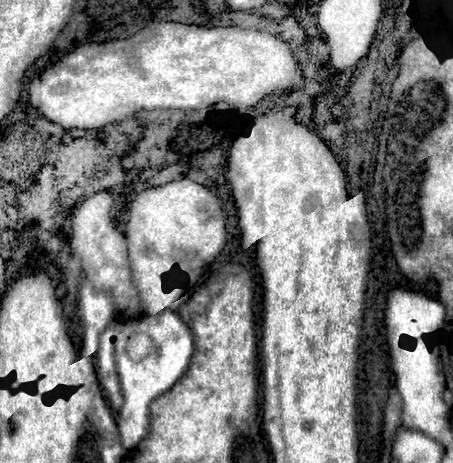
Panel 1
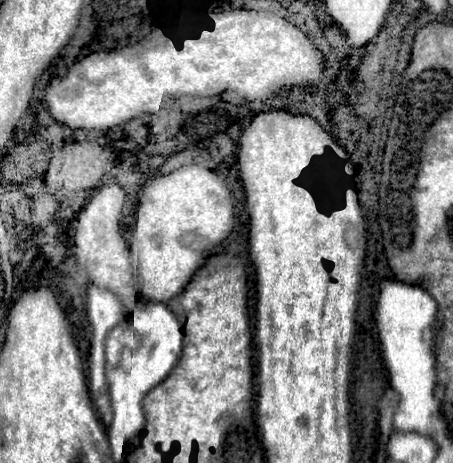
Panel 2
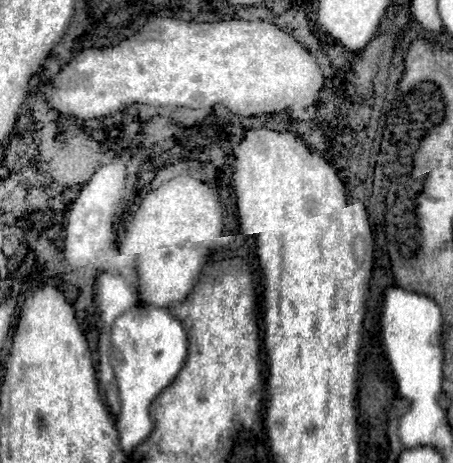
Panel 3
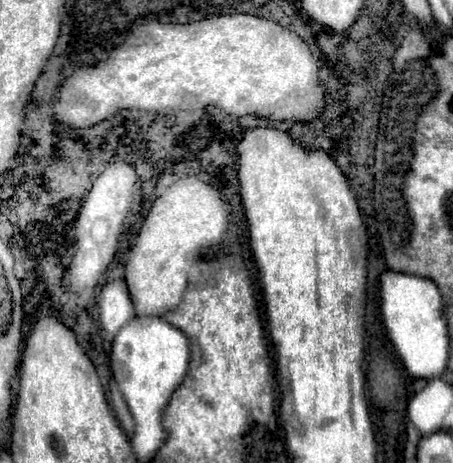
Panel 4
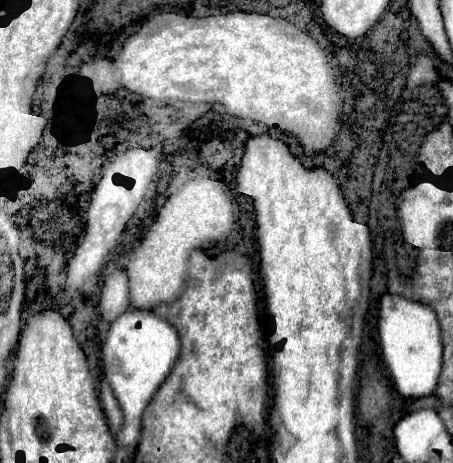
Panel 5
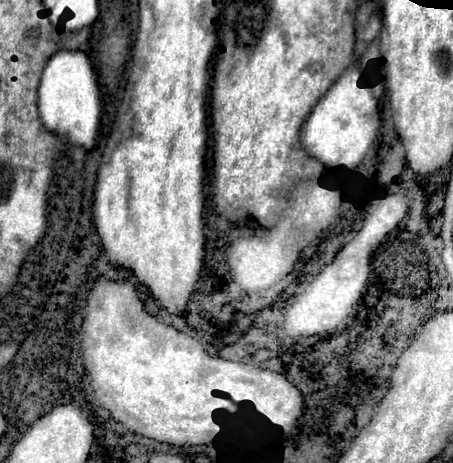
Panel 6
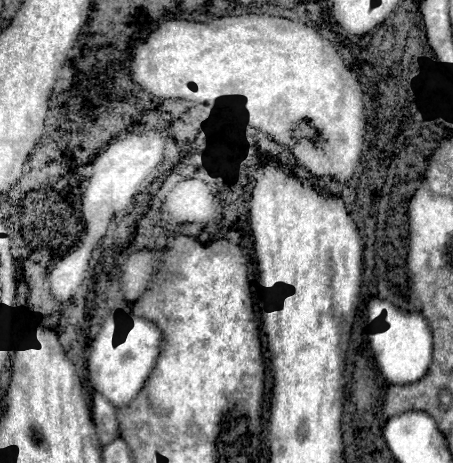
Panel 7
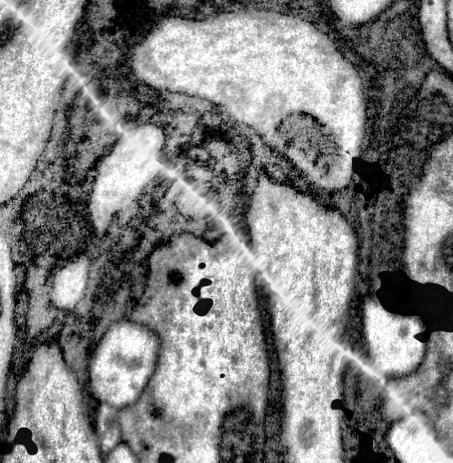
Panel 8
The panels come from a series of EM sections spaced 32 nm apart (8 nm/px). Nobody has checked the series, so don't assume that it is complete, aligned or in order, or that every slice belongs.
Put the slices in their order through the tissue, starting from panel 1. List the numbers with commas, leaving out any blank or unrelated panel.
1, 2, 3, 4, 5, 6, 7, 8

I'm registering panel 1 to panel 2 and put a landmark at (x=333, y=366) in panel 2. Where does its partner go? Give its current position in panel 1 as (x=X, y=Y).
(x=340, y=370)

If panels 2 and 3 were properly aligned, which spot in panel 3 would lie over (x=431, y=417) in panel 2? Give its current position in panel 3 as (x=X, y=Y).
(x=438, y=424)

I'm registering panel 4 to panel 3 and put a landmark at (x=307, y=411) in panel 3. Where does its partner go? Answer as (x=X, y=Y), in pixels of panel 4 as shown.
(x=319, y=404)

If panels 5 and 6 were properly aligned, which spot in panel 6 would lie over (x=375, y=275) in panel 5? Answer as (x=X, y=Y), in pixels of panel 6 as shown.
(x=93, y=172)

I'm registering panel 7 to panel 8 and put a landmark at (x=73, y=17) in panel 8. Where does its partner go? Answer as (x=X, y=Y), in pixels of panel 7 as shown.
(x=77, y=21)

